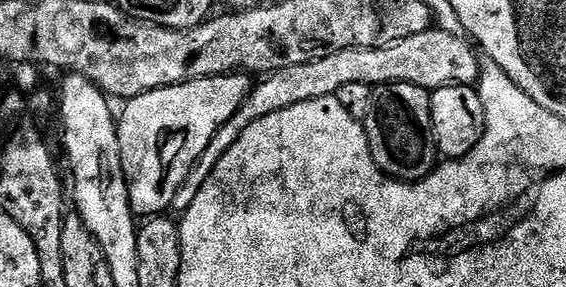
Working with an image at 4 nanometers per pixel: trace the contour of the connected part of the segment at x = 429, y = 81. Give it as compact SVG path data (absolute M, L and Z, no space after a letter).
M431 29L420 35L412 35L409 39L397 41L386 48L374 49L340 49L323 54L320 59L295 64L294 67L278 69L265 76L253 86L242 107L226 122L210 141L199 162L191 169L190 175L178 187L178 195L174 195L171 212L182 215L194 203L202 184L210 177L210 172L218 165L218 160L238 141L246 128L258 119L273 114L274 111L285 110L295 103L308 102L310 99L335 96L338 90L349 83L366 83L373 87L388 85L390 82L412 82L429 91L440 89L444 85L475 86L482 72L482 57L474 48L473 42L460 33L447 33L441 29Z

